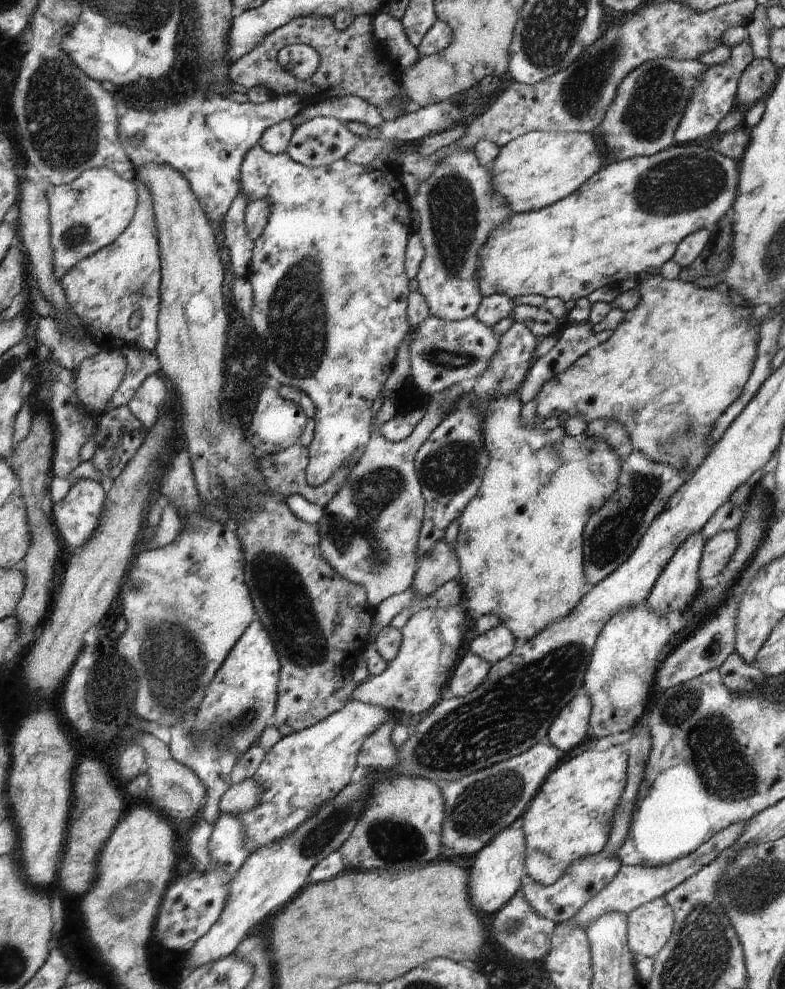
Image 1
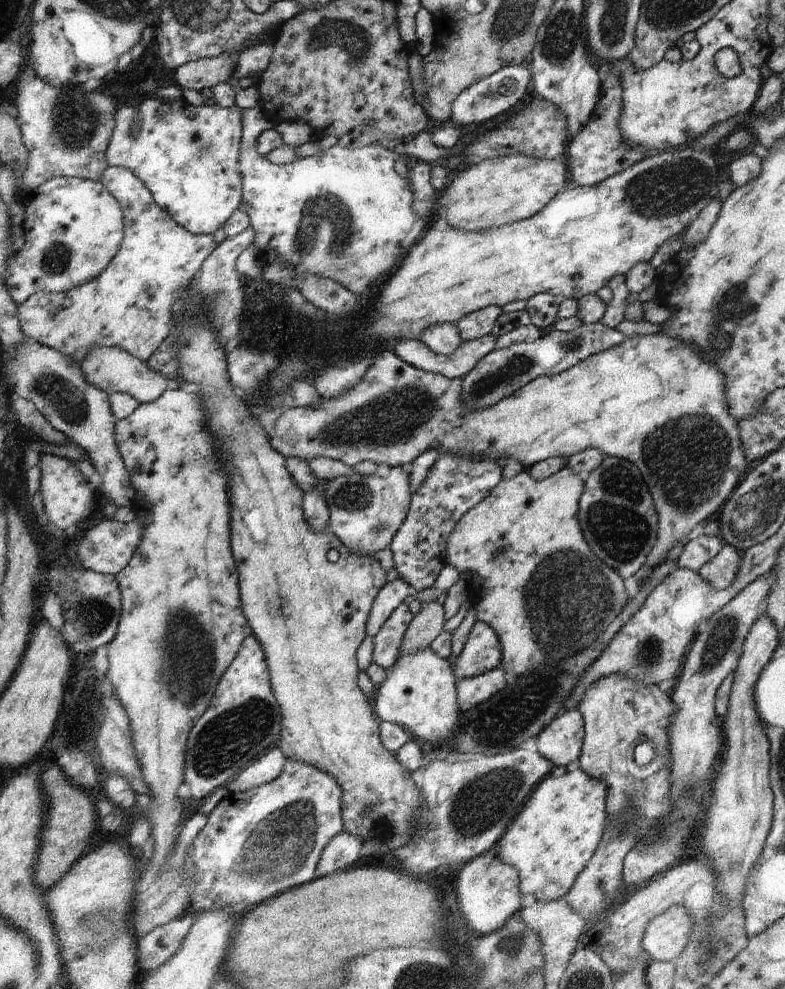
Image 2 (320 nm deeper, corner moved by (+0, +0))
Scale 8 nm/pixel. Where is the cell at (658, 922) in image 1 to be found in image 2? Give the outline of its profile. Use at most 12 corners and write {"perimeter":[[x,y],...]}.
{"perimeter":[[671,906],[647,925],[647,958],[676,962],[689,943],[691,914]]}

